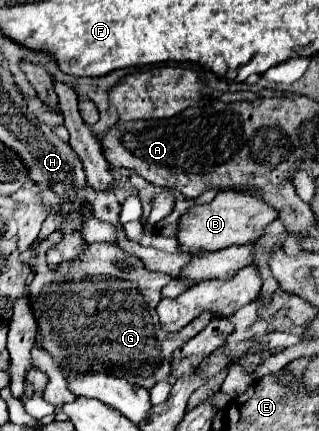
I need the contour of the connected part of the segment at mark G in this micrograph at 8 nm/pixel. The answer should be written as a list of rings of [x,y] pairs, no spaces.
[[[53,232],[45,242],[35,246],[35,258],[27,260],[35,268],[35,278],[27,288],[41,334],[41,348],[57,362],[69,360],[79,370],[107,372],[147,390],[167,380],[173,352],[197,336],[211,322],[211,314],[203,312],[181,332],[169,334],[161,328],[155,312],[161,288],[171,280],[169,274],[149,272],[135,258],[129,264],[131,272],[123,272],[119,268],[119,264],[127,264],[123,252],[115,244],[105,242],[89,244],[85,260],[63,264],[53,272],[47,268],[45,252],[59,240],[61,234]]]

